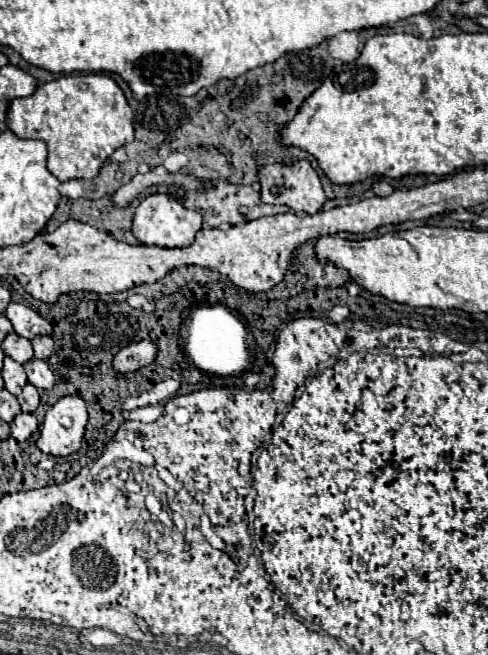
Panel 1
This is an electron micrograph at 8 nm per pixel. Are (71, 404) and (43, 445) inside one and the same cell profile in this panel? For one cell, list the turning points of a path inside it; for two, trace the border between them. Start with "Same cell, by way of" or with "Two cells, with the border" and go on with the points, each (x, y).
Same cell, by way of (57, 416)

